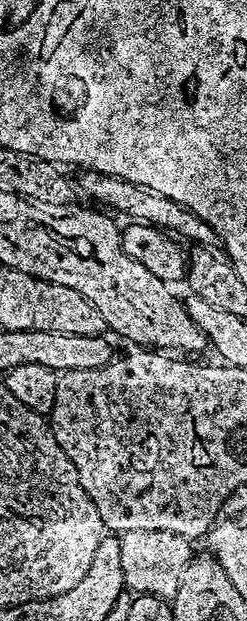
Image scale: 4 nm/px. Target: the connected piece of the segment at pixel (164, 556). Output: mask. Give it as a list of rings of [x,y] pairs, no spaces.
[[[130,529],[119,536],[125,588],[136,595],[153,595],[171,601],[182,585],[182,573],[194,554],[193,540],[158,529]]]

